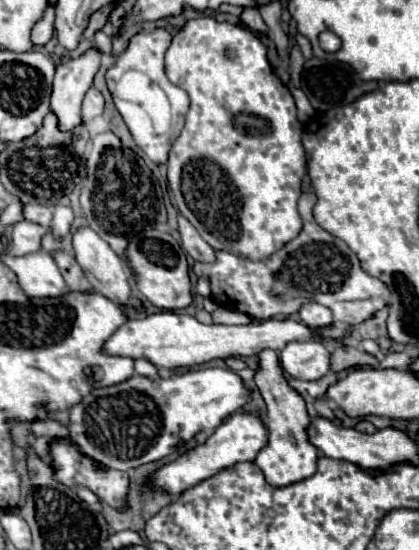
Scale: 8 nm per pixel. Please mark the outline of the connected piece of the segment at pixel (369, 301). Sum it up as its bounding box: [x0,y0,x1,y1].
[194,192,390,326]

